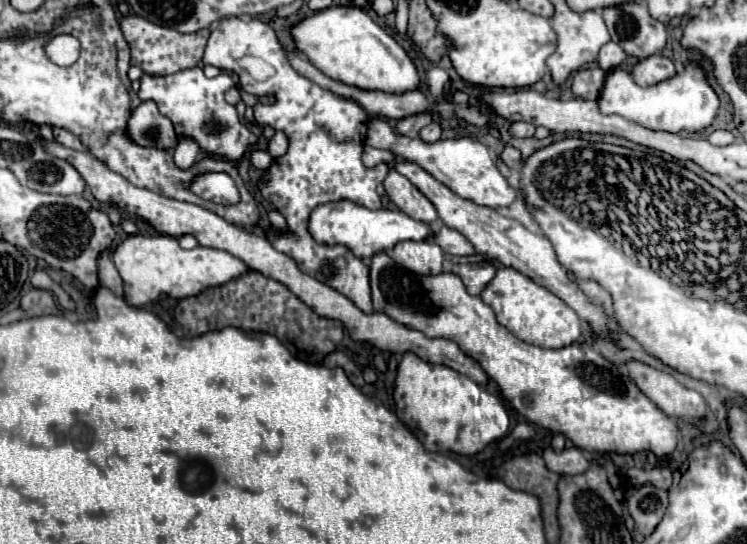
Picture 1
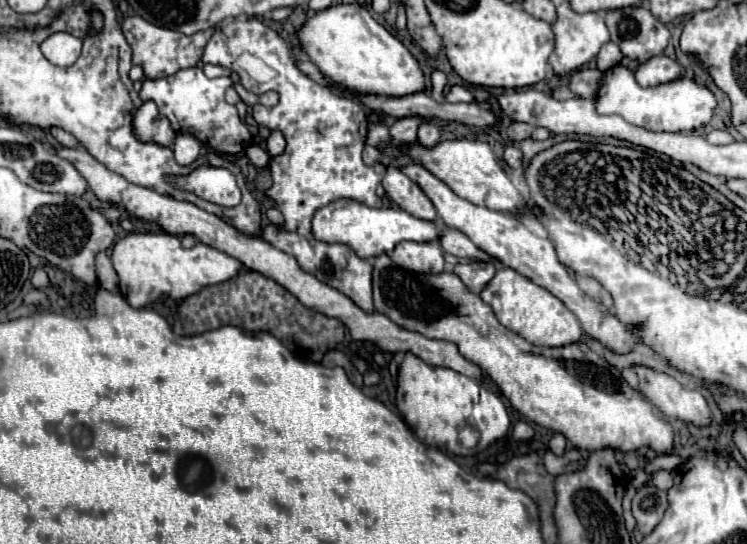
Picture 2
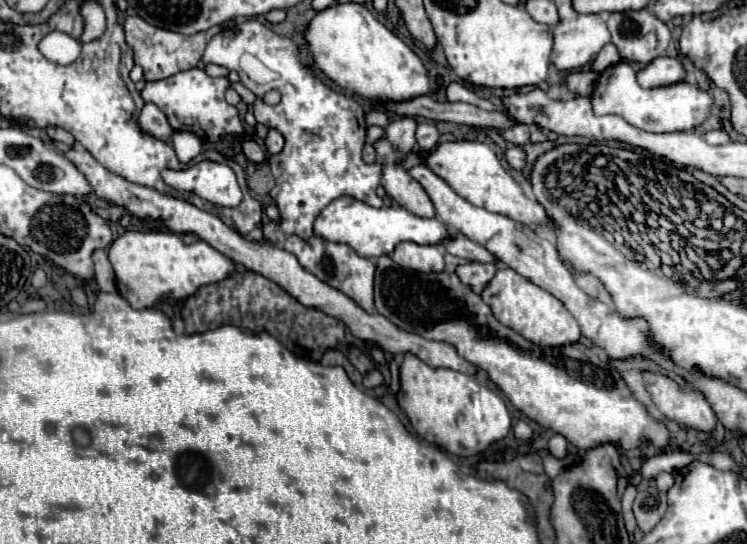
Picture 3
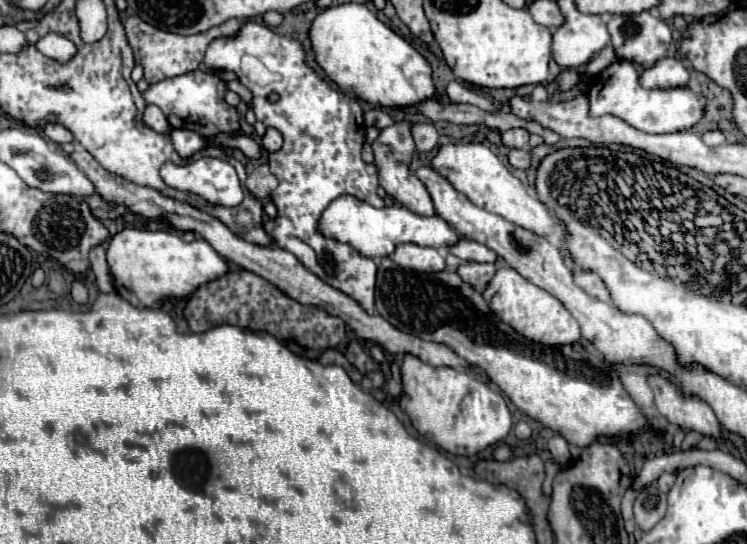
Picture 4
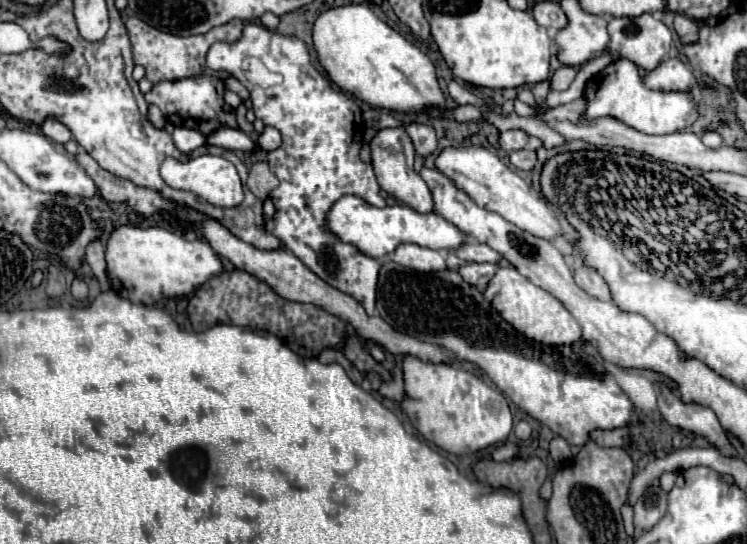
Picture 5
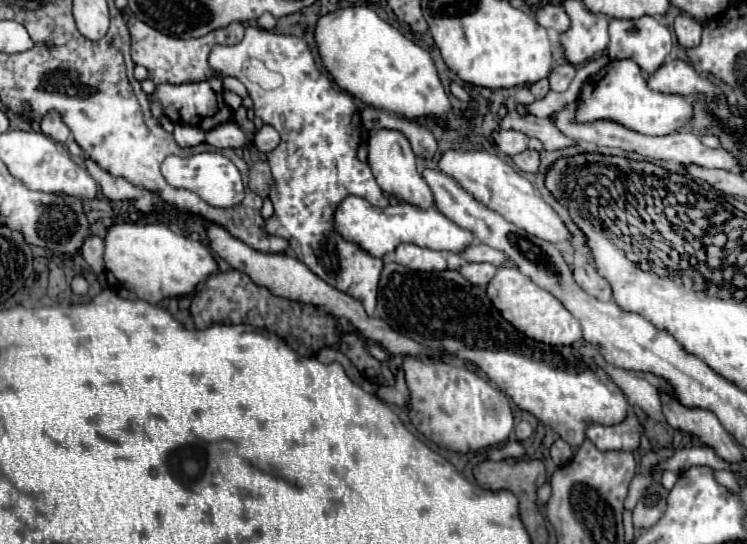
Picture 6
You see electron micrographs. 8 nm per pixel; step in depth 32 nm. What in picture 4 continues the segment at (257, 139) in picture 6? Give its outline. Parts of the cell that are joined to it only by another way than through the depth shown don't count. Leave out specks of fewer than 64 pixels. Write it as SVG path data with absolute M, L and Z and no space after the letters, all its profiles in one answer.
M266 128L266 134L262 136L262 148L268 152L276 152L282 146L282 134L276 128Z

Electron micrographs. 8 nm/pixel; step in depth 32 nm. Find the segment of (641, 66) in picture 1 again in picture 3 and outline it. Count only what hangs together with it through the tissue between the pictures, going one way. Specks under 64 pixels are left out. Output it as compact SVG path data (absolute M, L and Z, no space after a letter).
M662 56L660 60L654 60L638 72L638 84L642 88L672 86L680 82L686 82L686 70L682 68L682 62L678 58Z

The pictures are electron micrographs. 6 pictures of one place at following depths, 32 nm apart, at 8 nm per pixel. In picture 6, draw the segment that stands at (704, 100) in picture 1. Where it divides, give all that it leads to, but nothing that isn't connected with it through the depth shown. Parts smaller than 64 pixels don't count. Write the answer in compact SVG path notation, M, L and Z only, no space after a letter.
M610 60L598 74L590 76L578 98L580 106L576 110L576 124L590 124L596 120L612 120L634 132L648 136L666 136L680 130L692 118L692 106L684 96L672 96L654 92L648 88L642 70L632 60Z

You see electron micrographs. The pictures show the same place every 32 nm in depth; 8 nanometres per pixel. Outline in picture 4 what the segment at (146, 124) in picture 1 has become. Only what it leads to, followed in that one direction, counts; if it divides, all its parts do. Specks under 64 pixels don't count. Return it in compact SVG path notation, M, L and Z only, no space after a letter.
M148 106L144 112L144 124L148 124L150 128L154 128L156 132L168 132L168 124L166 124L166 116L160 112L158 106Z

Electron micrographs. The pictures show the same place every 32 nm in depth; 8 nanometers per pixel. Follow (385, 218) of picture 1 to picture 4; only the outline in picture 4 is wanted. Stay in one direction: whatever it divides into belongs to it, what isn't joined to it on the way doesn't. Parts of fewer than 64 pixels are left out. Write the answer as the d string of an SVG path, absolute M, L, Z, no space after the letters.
M340 196L334 200L322 220L320 220L320 230L326 236L332 236L340 242L352 244L362 256L368 258L384 258L394 252L394 248L402 242L412 242L420 246L430 246L430 248L440 248L440 246L454 246L460 240L460 234L440 216L420 216L406 206L384 206L384 208L374 208L354 196Z

